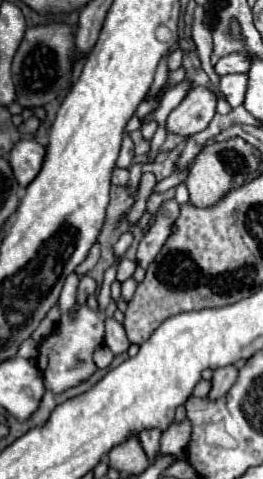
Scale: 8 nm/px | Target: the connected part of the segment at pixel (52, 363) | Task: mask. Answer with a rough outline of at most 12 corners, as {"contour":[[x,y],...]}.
{"contour":[[79,277],[60,294],[62,320],[42,340],[38,368],[62,394],[96,372],[104,316],[82,306]]}

